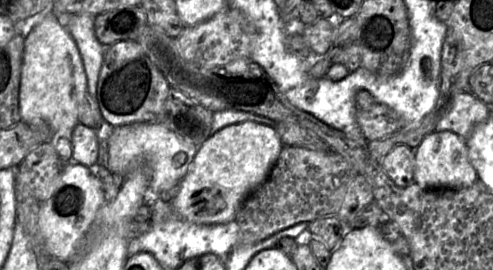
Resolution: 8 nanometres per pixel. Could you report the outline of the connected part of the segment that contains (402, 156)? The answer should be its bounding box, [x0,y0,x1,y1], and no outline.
[382,145,415,187]

